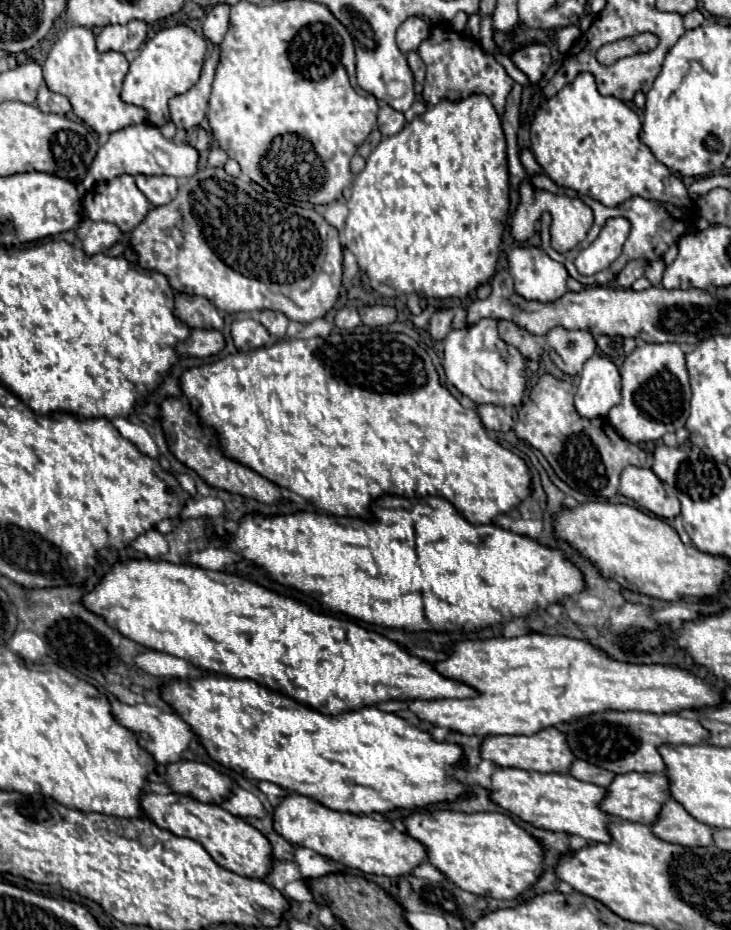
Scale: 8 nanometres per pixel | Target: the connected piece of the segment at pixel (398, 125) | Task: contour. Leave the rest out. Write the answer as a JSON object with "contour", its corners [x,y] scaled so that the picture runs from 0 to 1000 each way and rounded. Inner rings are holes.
{"contour":[[[523,113],[517,119],[517,139],[523,145],[542,145],[555,134],[555,128],[547,119],[536,117],[534,113]]]}

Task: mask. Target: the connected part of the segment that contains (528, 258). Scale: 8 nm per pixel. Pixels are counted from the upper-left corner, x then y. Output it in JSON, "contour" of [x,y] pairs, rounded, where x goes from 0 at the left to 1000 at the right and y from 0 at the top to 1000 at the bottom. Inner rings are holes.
{"contour":[[[703,266],[695,274],[698,296],[703,300],[703,315],[717,319],[720,324],[761,324],[766,322],[777,309],[774,309],[774,287],[758,278],[752,278],[741,268],[736,266]]]}

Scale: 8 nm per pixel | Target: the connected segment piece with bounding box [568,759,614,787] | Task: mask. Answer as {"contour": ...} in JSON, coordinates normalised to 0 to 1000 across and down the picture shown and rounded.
{"contour":[[[788,816],[788,818],[782,820],[782,825],[780,825],[777,831],[780,831],[782,835],[793,838],[793,840],[804,840],[804,842],[813,842],[813,844],[821,844],[821,846],[834,844],[834,840],[837,840],[837,835],[840,835],[834,829],[821,827],[821,825],[815,825],[815,823],[807,823],[807,820],[796,818],[796,816]]]}

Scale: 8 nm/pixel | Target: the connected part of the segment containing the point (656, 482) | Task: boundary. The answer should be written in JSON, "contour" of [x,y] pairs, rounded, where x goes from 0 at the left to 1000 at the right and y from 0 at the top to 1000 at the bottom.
{"contour":[[[856,502],[848,513],[848,530],[903,558],[922,558],[930,552],[930,539],[911,522],[881,502]]]}

